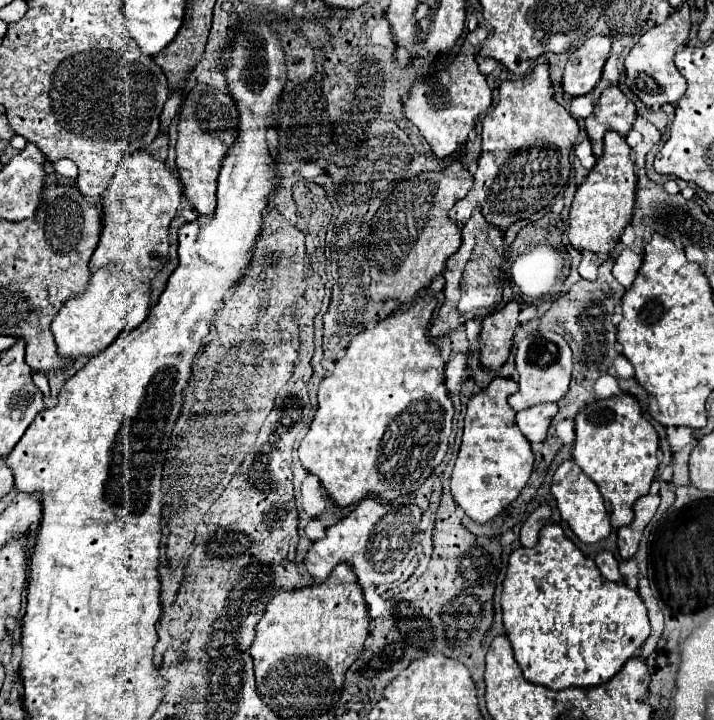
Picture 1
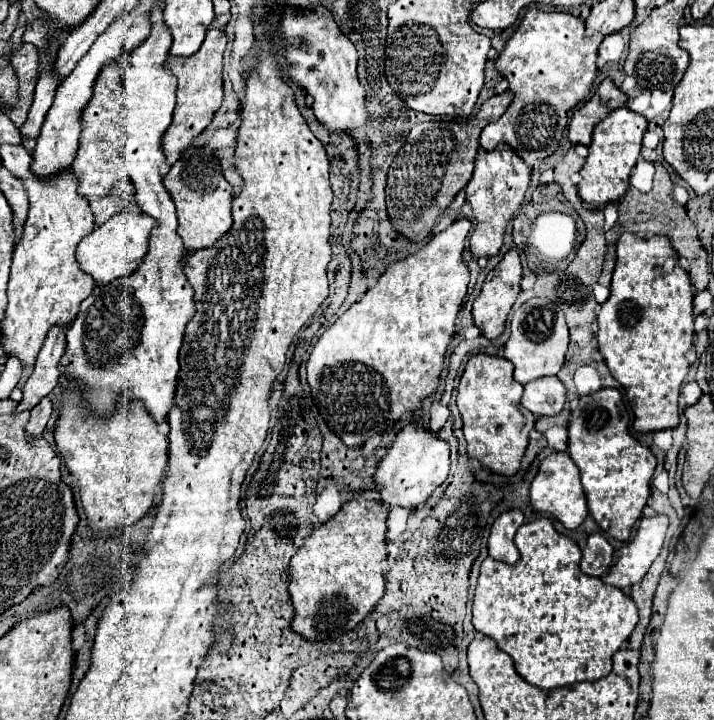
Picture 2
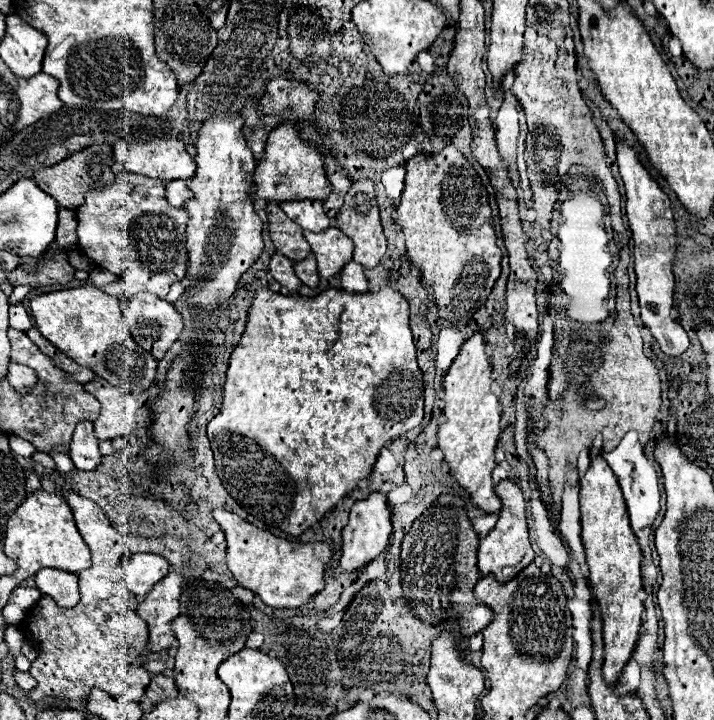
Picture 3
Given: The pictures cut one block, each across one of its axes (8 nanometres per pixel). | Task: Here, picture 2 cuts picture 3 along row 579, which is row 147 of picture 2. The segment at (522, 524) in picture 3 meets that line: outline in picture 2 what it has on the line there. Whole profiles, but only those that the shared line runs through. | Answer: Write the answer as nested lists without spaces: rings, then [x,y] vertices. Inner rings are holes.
[[[498,144],[490,152],[478,150],[474,162],[474,174],[466,186],[466,200],[472,204],[476,218],[476,226],[470,234],[470,252],[474,254],[474,258],[482,258],[498,254],[504,238],[504,228],[524,200],[532,168],[526,166],[526,162],[514,152],[514,148],[506,144]]]

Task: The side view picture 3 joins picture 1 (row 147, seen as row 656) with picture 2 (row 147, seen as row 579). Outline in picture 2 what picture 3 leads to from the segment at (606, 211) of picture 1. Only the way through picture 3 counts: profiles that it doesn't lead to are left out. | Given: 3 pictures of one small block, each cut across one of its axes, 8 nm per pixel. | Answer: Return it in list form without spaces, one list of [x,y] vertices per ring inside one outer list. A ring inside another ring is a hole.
[[[616,108],[606,118],[602,118],[592,134],[590,154],[586,158],[584,168],[580,170],[580,184],[578,194],[590,206],[606,206],[608,202],[618,202],[624,192],[628,190],[630,170],[636,166],[642,148],[642,136],[648,130],[648,120],[642,114],[634,114],[630,108]]]

